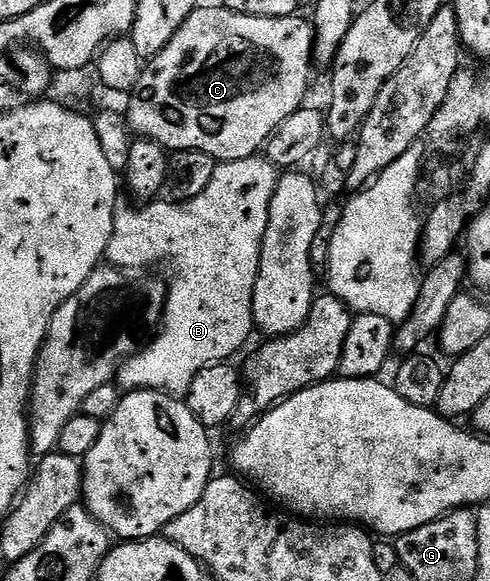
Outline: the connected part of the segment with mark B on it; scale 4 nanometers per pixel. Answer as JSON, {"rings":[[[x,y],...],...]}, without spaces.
{"rings":[[[264,155],[237,161],[221,161],[214,171],[214,179],[210,179],[210,187],[206,187],[206,191],[202,191],[202,195],[194,199],[157,199],[139,207],[132,204],[133,206],[128,205],[125,209],[124,206],[117,208],[114,215],[114,231],[110,235],[106,254],[107,264],[123,267],[128,271],[144,271],[147,270],[144,269],[147,265],[168,261],[169,267],[172,268],[162,328],[151,338],[147,347],[141,348],[120,366],[119,380],[125,386],[128,384],[129,390],[153,389],[159,393],[187,395],[190,383],[194,383],[201,371],[232,359],[247,343],[248,336],[254,333],[252,296],[260,270],[260,252],[270,215],[270,199],[280,179],[281,174],[277,166]]]}

